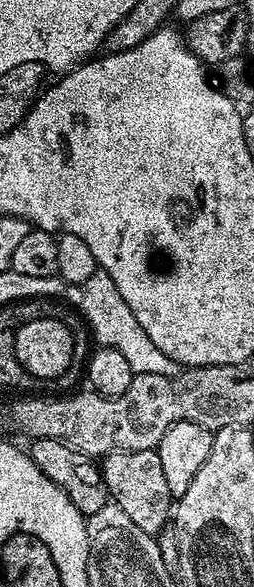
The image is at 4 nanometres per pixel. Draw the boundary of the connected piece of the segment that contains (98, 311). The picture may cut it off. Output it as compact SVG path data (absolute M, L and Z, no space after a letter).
M101 272L93 274L80 287L80 294L82 294L83 314L81 317L87 325L93 341L99 347L107 346L120 352L124 356L124 360L128 360L128 364L134 369L135 374L151 374L169 378L178 374L180 369L178 362L172 360L172 356L164 356L164 352L160 352L160 348L156 348L156 344L152 344L152 340L148 340L144 328L140 328L136 316L132 316L132 308L128 308L128 304L124 304L124 296L120 296L116 284L112 284L112 280L107 274Z

